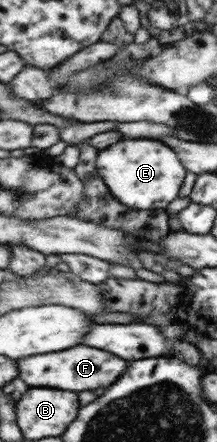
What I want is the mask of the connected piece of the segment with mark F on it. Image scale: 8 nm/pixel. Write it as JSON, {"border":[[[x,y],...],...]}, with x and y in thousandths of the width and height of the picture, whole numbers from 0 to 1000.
{"border":[[[359,783],[341,792],[295,792],[258,801],[194,801],[175,810],[111,810],[92,814],[97,855],[134,876],[286,878],[286,882],[452,882],[452,878],[507,878],[535,869],[581,842],[590,842],[590,814],[461,787],[424,783]]]}

